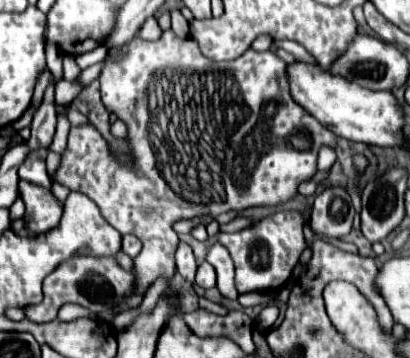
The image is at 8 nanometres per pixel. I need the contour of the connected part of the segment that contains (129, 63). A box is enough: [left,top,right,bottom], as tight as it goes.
[54,29,336,323]

